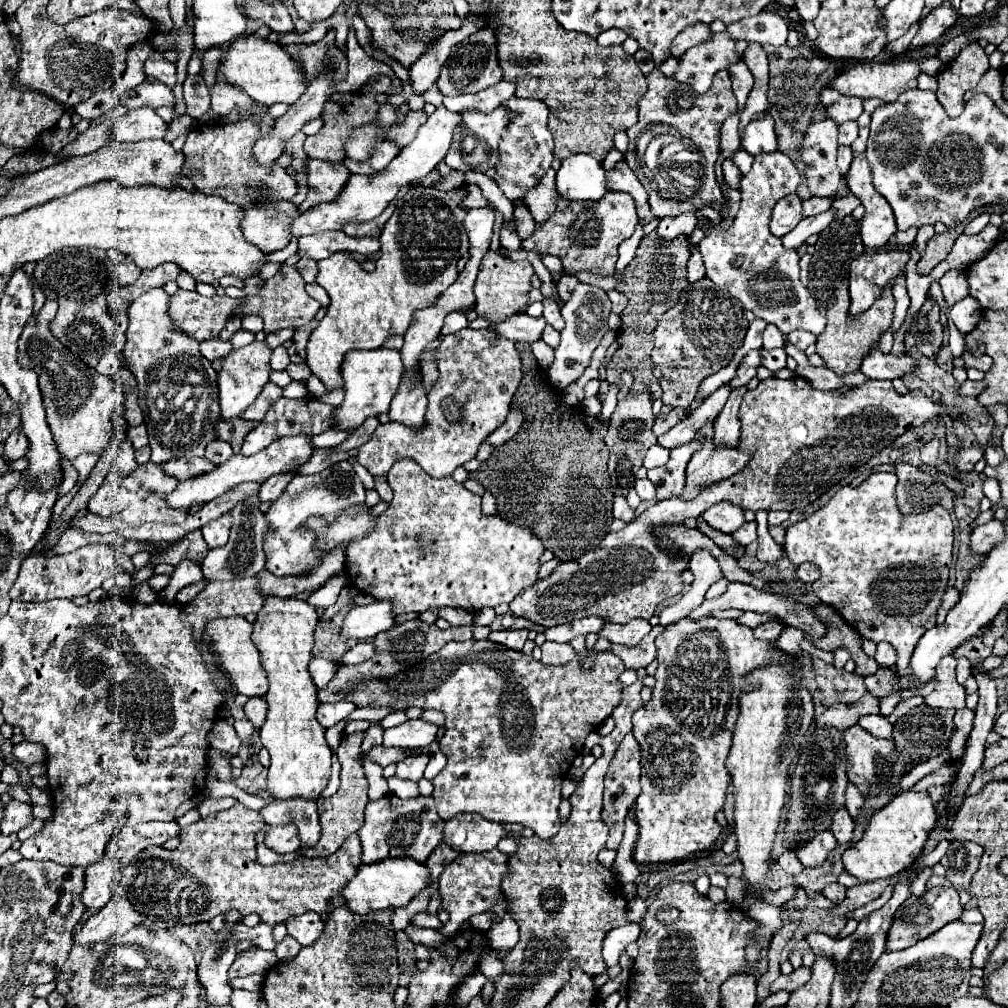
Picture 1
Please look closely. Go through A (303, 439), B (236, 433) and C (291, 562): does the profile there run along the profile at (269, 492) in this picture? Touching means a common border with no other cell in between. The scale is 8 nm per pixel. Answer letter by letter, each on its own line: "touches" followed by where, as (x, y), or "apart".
A: touches (275, 474)
B: apart
C: touches (285, 490)

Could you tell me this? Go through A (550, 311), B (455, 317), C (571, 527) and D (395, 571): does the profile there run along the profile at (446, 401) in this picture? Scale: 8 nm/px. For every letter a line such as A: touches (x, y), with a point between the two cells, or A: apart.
A: apart
B: touches (455, 332)
C: touches (521, 371)
D: touches (420, 466)

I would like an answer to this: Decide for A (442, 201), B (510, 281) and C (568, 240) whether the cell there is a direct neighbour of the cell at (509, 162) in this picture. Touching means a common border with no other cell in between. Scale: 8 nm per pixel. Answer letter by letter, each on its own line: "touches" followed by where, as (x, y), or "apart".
A: apart
B: apart
C: apart

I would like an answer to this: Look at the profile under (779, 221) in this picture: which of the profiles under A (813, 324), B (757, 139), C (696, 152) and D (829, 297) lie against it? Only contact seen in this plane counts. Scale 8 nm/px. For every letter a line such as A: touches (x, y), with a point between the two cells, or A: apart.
A: touches (771, 214)
B: apart
C: apart
D: apart

